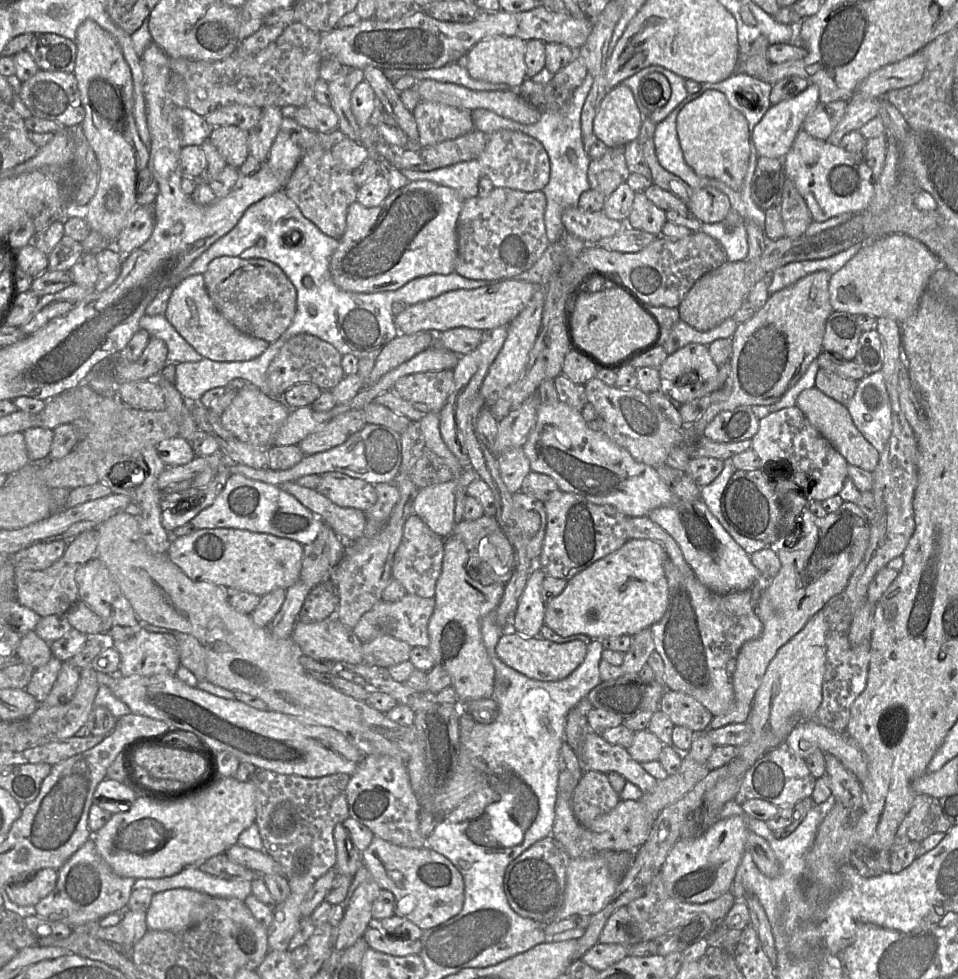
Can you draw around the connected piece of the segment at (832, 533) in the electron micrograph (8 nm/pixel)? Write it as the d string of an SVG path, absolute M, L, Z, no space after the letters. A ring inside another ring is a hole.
M844 501L837 511L827 513L823 518L816 517L806 507L799 518L799 530L790 536L797 536L792 546L785 546L783 538L768 546L779 557L781 569L770 580L770 585L755 608L763 631L758 638L746 642L740 649L733 674L735 702L726 713L713 717L710 723L712 729L748 720L756 692L779 648L845 590L851 575L865 556L870 538L870 522L853 502Z

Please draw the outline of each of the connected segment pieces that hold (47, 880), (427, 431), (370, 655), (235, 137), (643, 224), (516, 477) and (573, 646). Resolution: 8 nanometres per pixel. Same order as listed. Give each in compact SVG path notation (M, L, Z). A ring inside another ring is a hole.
M43 868L21 882L9 884L5 893L16 905L32 908L55 889L56 883L57 871Z
M429 412L417 422L424 436L425 446L442 458L457 478L464 468L444 443L439 429L439 414Z
M380 633L370 641L362 643L364 663L389 668L410 660L412 647L388 634Z
M236 126L214 127L208 141L211 142L227 165L241 167L247 157L249 132Z
M636 192L626 226L661 236L667 222L665 211L655 206L643 192Z
M509 448L498 456L497 461L501 478L509 492L519 492L525 477L531 472L523 448Z
M511 623L505 628L496 646L498 657L510 668L528 678L539 681L559 681L568 677L584 661L587 654L587 644L581 640L567 643L555 643L544 638L524 637L511 630Z

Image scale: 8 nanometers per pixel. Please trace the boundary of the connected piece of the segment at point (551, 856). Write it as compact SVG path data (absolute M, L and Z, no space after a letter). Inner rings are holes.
M551 835L531 845L508 865L504 874L504 892L511 908L521 917L541 925L554 922L565 900L567 868L571 859Z

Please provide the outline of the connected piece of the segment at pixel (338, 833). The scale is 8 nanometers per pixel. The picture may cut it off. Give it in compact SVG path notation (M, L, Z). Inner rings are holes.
M343 822L334 827L333 837L336 847L336 871L338 875L354 876L357 870L364 865L361 852L353 845L349 830Z

